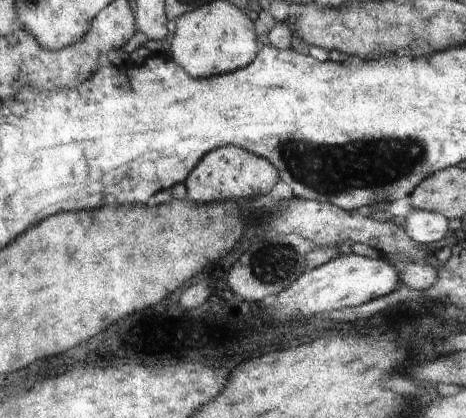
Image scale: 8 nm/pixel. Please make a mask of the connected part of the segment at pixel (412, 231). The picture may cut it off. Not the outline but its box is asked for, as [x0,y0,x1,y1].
[403,209,450,244]

